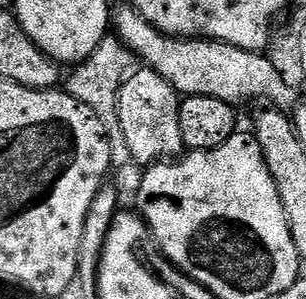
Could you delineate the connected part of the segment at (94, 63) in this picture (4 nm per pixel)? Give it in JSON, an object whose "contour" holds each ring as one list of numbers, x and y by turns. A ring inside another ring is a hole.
{"contour":[[108,36,101,40,99,47,84,62,78,63,72,69,75,71,72,72,67,86,65,82,66,93,81,100,81,104,89,104,89,108,93,108,93,112,99,117,101,124,105,124,105,132,111,149,111,164,115,168,132,165,129,144,125,144,125,132,121,132,121,120,117,116,117,100,123,82,130,74,134,74,136,69,135,53,118,36]]}

